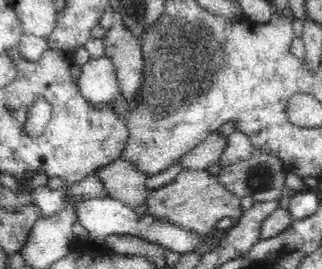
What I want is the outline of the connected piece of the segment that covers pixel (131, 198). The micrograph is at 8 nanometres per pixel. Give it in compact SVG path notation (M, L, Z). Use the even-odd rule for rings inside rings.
M117 158L107 166L101 166L95 170L95 174L101 178L101 184L105 184L107 198L119 200L131 210L145 204L151 190L145 186L147 176L141 172L129 158Z

